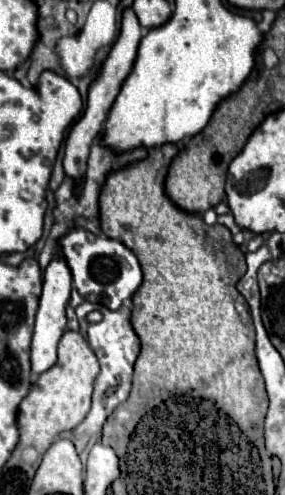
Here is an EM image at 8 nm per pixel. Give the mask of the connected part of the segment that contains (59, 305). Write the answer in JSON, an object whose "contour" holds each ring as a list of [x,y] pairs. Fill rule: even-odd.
{"contour":[[[55,256],[47,268],[43,270],[43,294],[39,302],[39,312],[35,320],[35,334],[33,334],[33,344],[31,344],[31,372],[33,374],[43,374],[57,362],[57,344],[65,332],[65,308],[71,300],[71,276],[69,276],[69,266],[61,256]]]}

